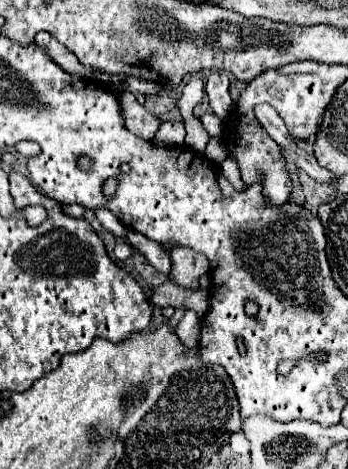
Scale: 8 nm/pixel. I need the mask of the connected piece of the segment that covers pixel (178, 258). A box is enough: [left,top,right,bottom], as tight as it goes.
[171,247,209,288]

